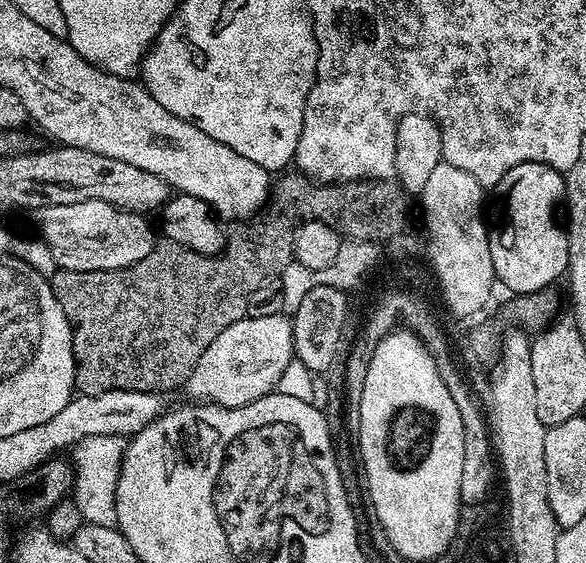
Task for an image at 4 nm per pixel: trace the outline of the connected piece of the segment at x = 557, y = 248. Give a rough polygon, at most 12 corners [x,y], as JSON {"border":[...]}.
{"border":[[512,166],[492,189],[494,279],[518,296],[567,275],[566,178]]}

